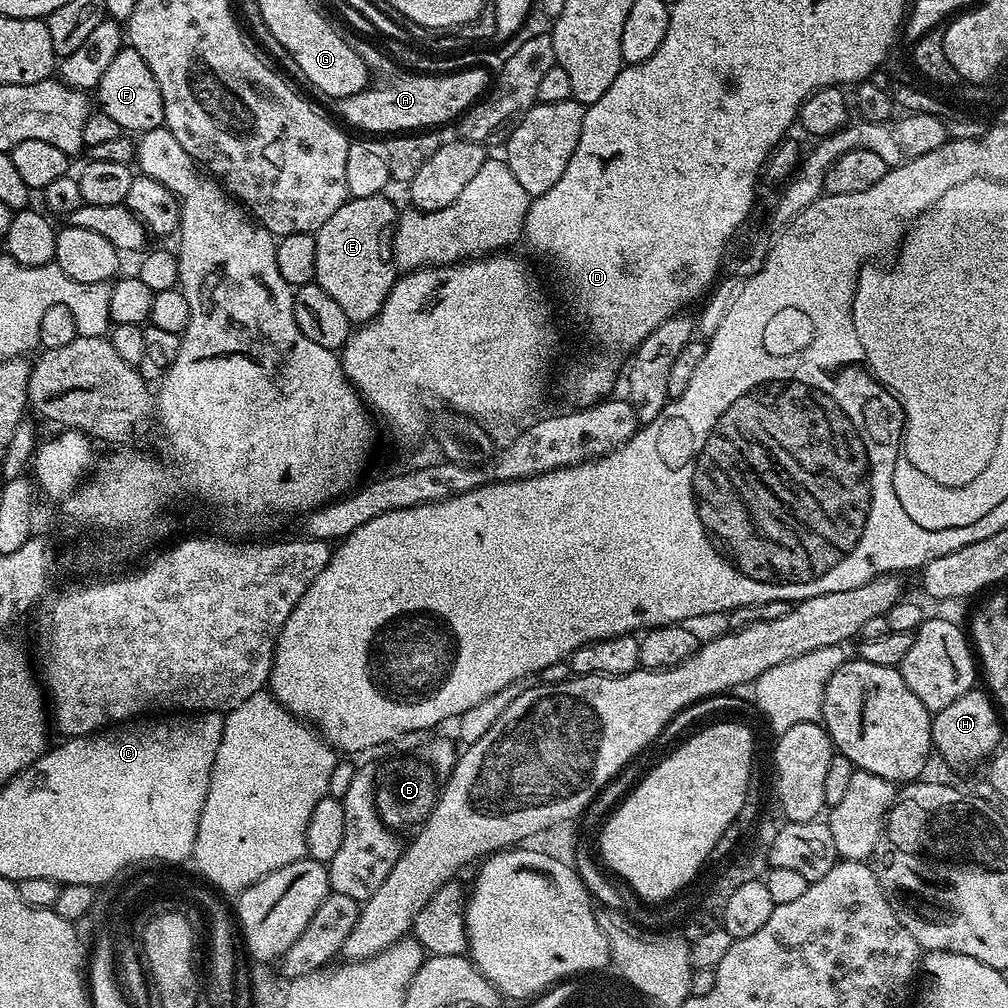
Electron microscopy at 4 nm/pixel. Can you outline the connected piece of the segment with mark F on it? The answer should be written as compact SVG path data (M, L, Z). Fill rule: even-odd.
M130 47L121 48L119 54L110 61L110 66L102 74L94 96L100 99L99 111L110 114L114 122L118 122L121 133L143 134L161 127L164 123L164 107L162 106L162 90L158 90L158 82L154 82L154 74L150 74L150 66L142 62L142 54Z

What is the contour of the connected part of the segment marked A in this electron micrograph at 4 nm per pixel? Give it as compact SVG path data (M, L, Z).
M361 39L355 50L368 68L371 84L358 94L344 96L338 102L339 119L345 125L353 124L364 134L405 134L413 130L432 130L447 120L455 121L487 93L490 87L489 69L463 68L444 75L417 74L393 65L374 45L371 39Z

